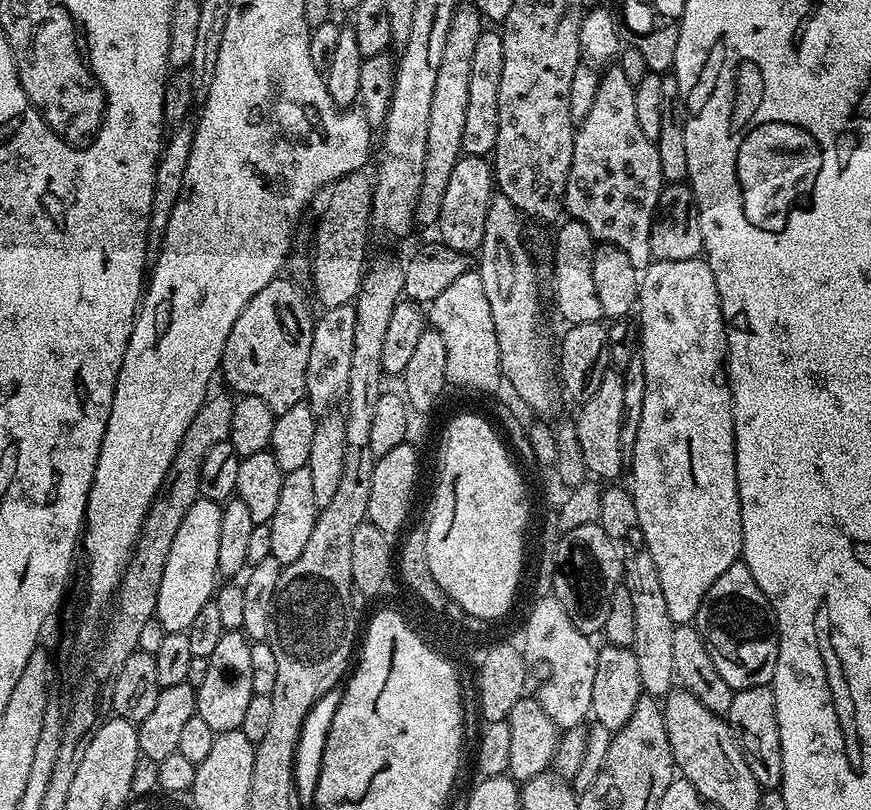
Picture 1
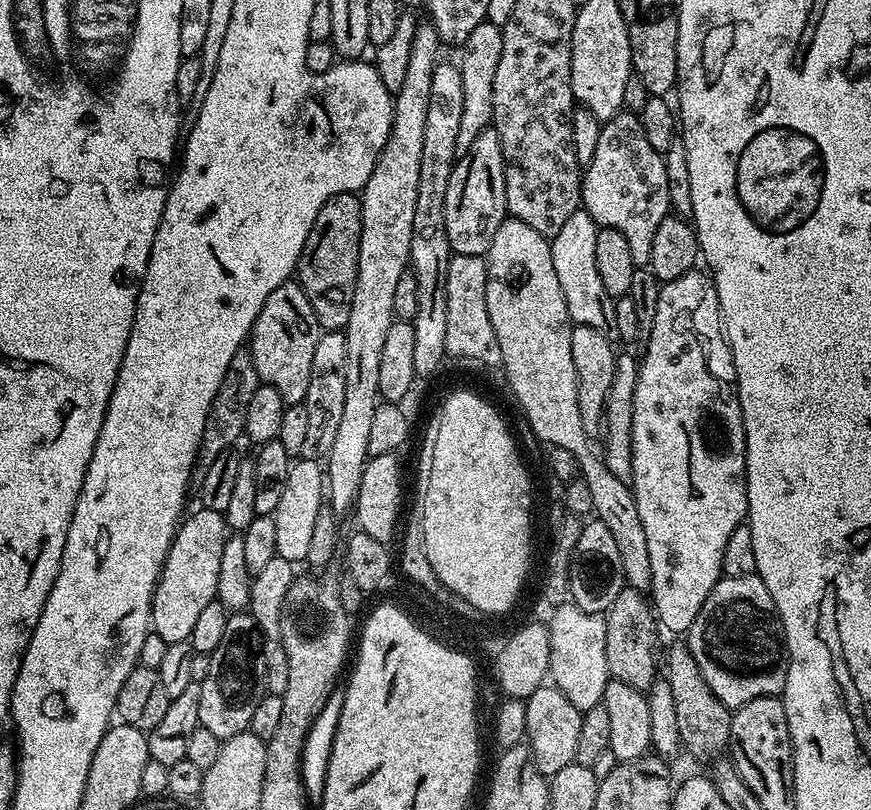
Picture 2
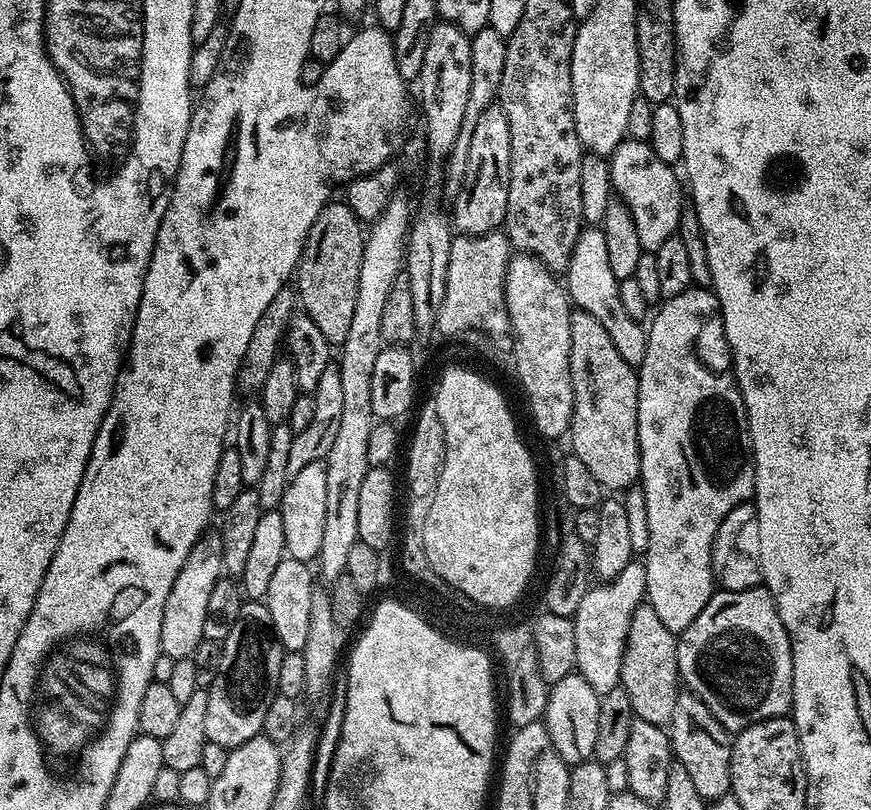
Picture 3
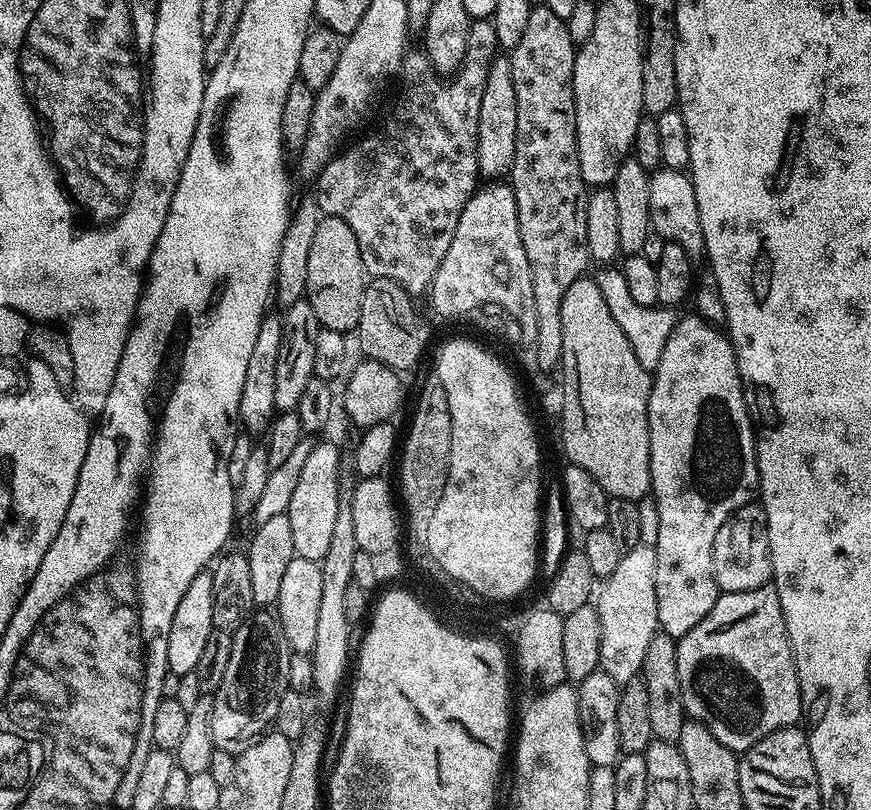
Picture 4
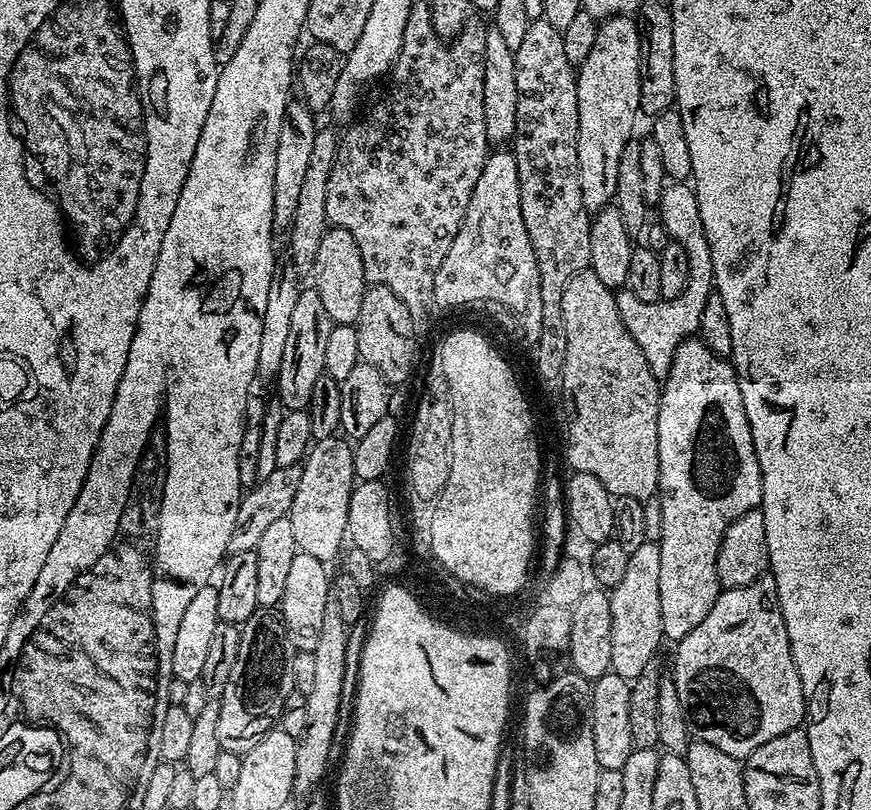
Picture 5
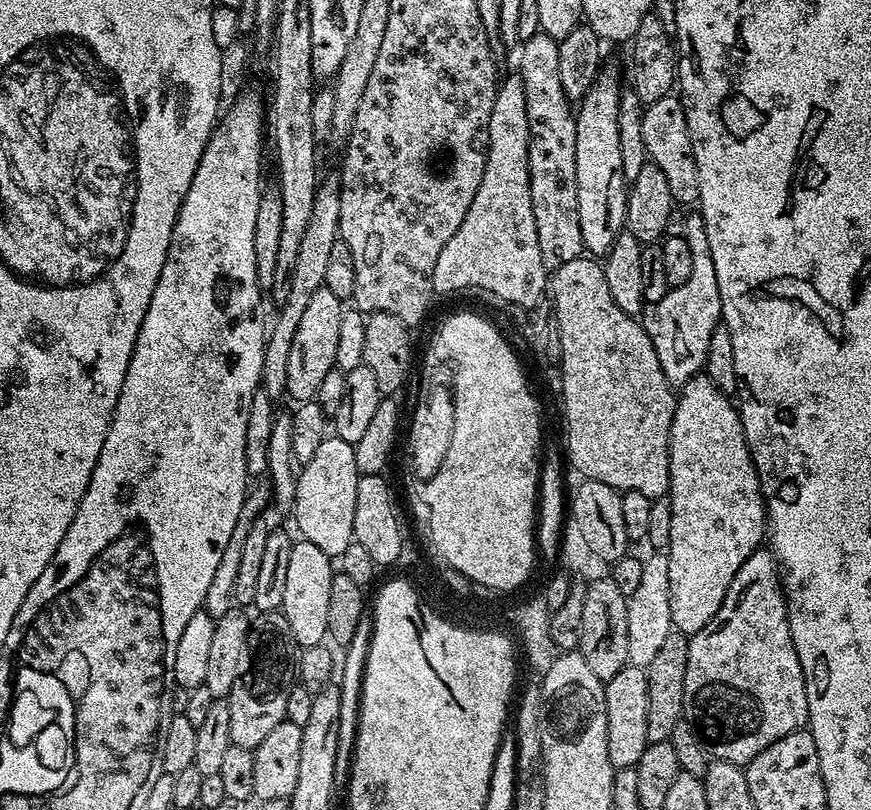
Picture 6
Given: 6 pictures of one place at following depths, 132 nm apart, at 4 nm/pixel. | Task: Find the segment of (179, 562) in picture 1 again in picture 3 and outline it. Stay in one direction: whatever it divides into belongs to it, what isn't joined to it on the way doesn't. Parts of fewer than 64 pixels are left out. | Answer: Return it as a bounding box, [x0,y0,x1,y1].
[161,530,223,660]

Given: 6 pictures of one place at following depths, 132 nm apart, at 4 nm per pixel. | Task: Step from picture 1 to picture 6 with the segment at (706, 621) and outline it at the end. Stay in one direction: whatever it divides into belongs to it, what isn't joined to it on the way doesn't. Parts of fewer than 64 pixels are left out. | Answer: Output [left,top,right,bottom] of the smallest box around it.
[684,546,808,766]

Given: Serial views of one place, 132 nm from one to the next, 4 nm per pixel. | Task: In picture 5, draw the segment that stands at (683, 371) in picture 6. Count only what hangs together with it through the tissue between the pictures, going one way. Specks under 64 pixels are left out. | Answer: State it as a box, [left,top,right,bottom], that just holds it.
[616,204,714,381]

